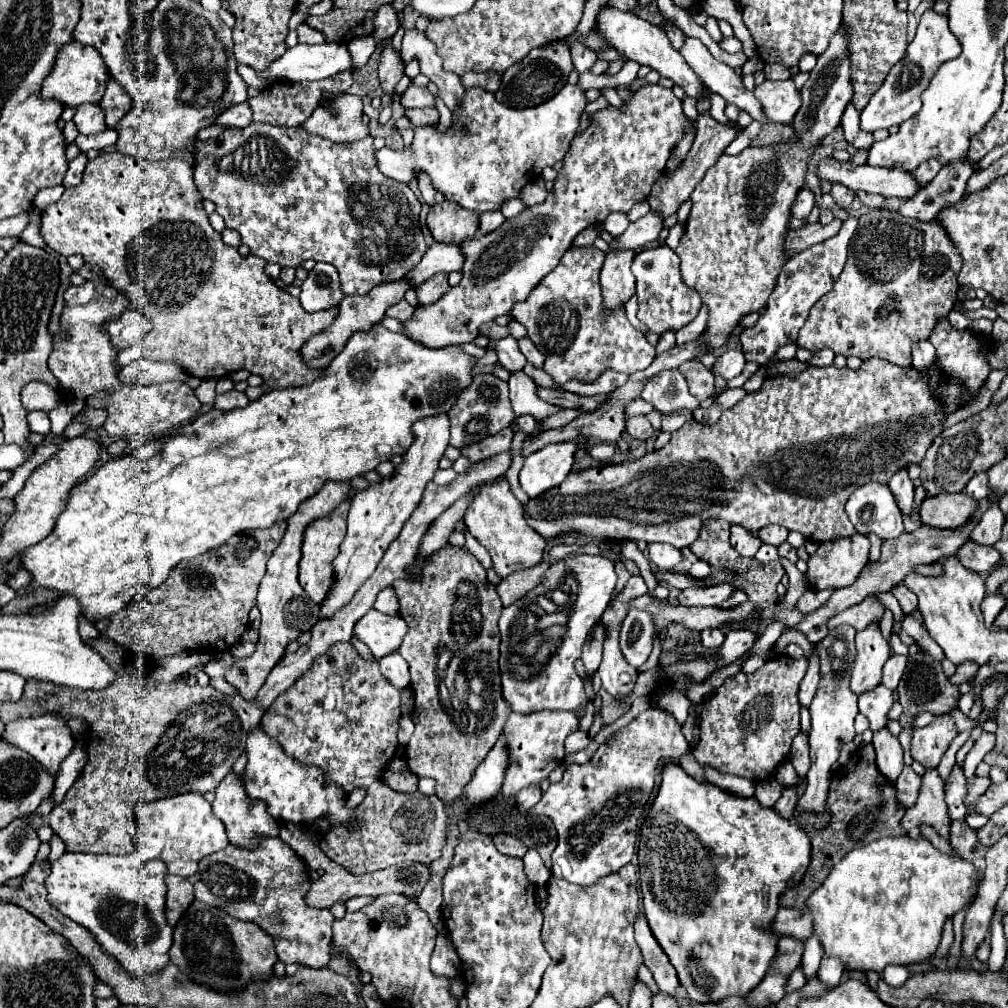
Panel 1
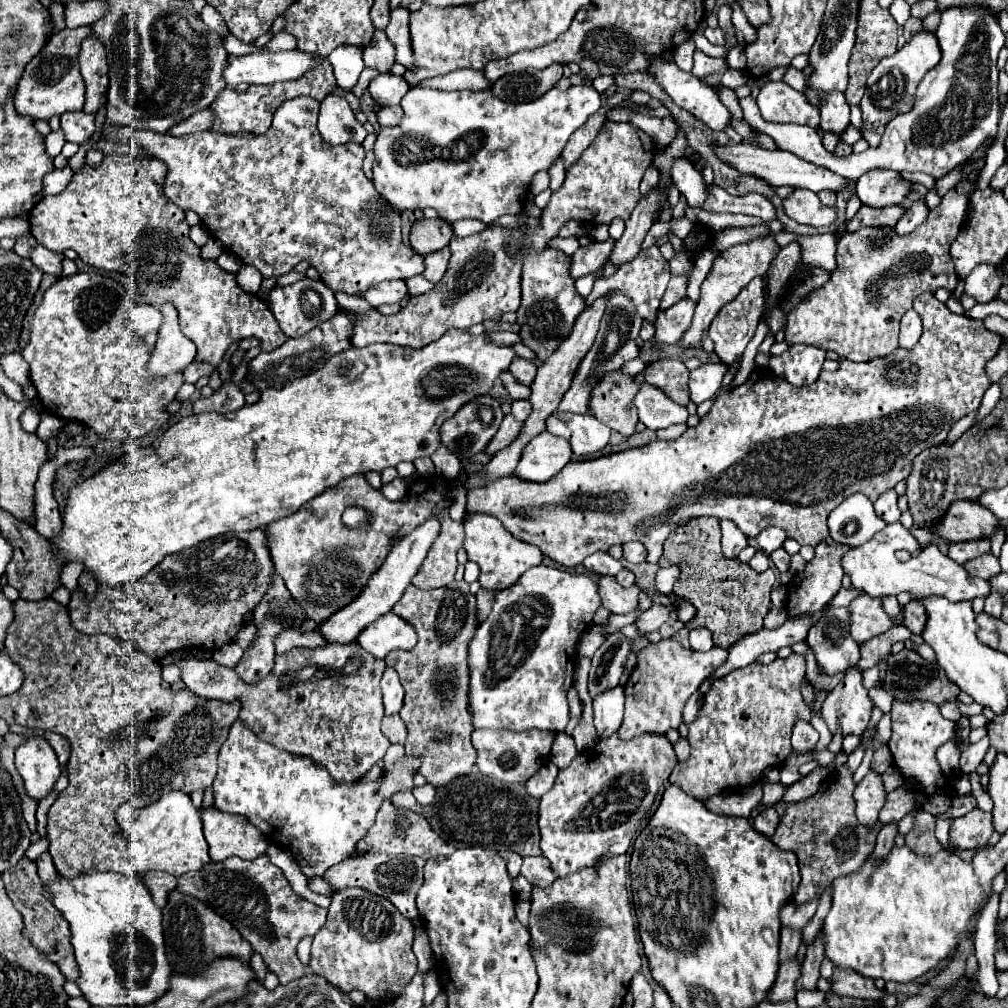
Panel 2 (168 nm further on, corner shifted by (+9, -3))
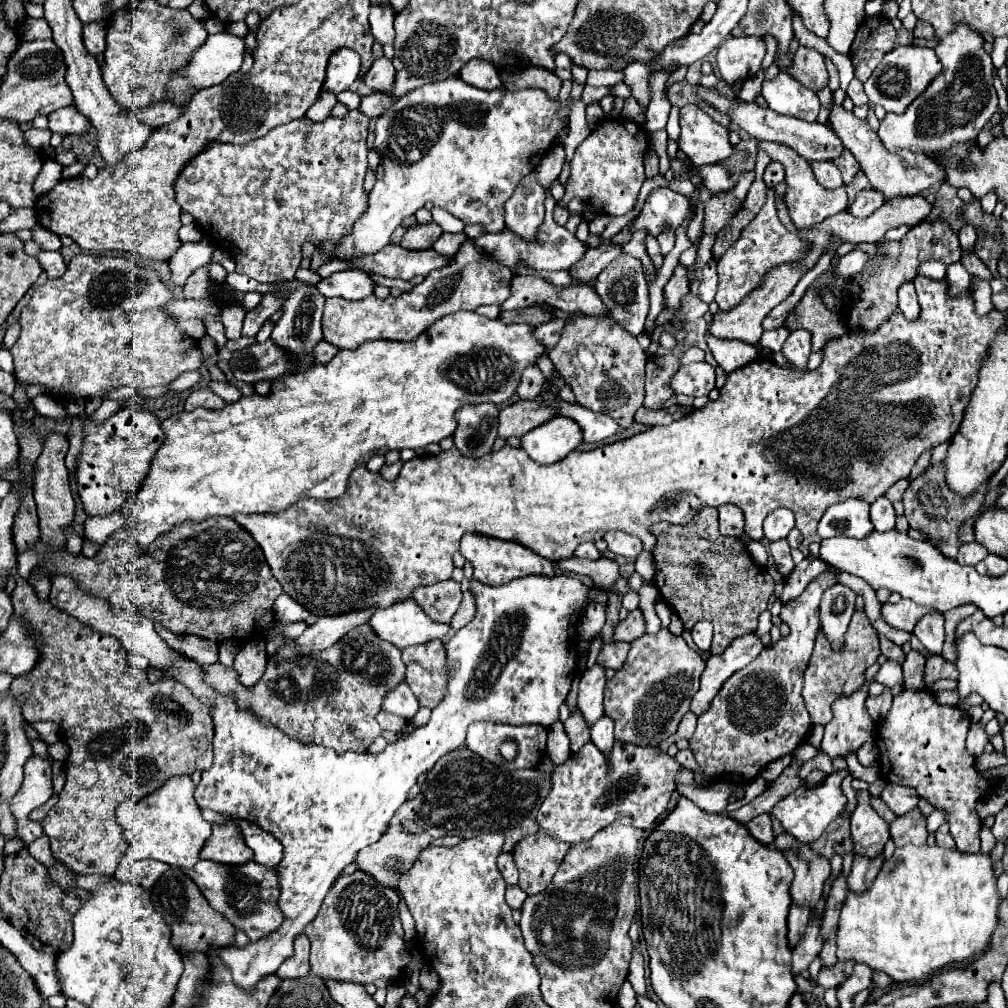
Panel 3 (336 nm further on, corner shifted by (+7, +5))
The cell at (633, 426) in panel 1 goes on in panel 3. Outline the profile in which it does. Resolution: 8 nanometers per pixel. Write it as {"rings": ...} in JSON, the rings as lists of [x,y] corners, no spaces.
{"rings":[[[582,316],[564,326],[560,342],[548,352],[560,378],[572,386],[576,402],[592,412],[608,414],[616,424],[628,428],[634,412],[644,402],[646,354],[634,336],[604,316]]]}

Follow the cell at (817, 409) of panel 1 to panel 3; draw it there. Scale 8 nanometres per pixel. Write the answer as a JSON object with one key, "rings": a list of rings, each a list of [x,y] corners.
{"rings":[[[916,276],[914,286],[916,286],[916,294],[918,294],[920,308],[922,308],[920,318],[916,322],[908,322],[900,314],[900,316],[892,316],[892,320],[884,322],[882,328],[878,328],[876,334],[872,334],[872,336],[852,336],[848,332],[838,340],[830,340],[824,346],[826,356],[824,356],[822,366],[812,370],[812,372],[806,372],[806,374],[792,372],[788,368],[780,368],[768,358],[758,358],[758,360],[746,364],[744,368],[734,370],[728,376],[726,384],[720,388],[718,400],[714,400],[714,402],[710,400],[704,408],[692,410],[690,414],[682,416],[680,420],[672,422],[670,426],[652,426],[642,434],[636,434],[632,438],[626,438],[626,440],[620,440],[614,444],[600,446],[600,448],[590,450],[590,452],[574,450],[564,460],[560,460],[552,466],[540,466],[534,460],[530,460],[526,456],[526,452],[522,452],[522,448],[510,448],[510,446],[504,446],[502,450],[490,452],[490,454],[480,456],[480,458],[462,456],[456,448],[440,452],[438,456],[416,456],[414,460],[410,460],[402,466],[400,476],[394,482],[386,482],[380,474],[372,474],[372,472],[368,472],[366,466],[360,466],[360,468],[354,468],[354,472],[348,480],[348,490],[334,500],[304,498],[278,514],[244,514],[244,516],[234,516],[234,520],[238,524],[242,524],[244,528],[248,528],[248,532],[252,532],[254,540],[260,544],[260,548],[266,556],[266,562],[270,564],[272,574],[282,584],[284,592],[288,596],[292,596],[296,602],[300,602],[302,606],[306,606],[316,616],[328,616],[328,614],[332,616],[332,614],[342,614],[342,612],[350,612],[350,610],[358,610],[358,608],[386,608],[394,602],[408,598],[408,592],[412,592],[412,588],[416,588],[416,586],[428,586],[428,584],[448,580],[452,576],[452,568],[454,568],[452,554],[460,548],[460,538],[466,532],[478,532],[478,534],[494,536],[500,540],[520,542],[522,546],[538,552],[540,556],[544,556],[552,562],[560,562],[560,560],[574,556],[574,550],[578,548],[578,544],[602,540],[610,530],[622,530],[622,532],[628,532],[632,536],[638,536],[644,542],[644,550],[636,558],[636,572],[644,578],[646,584],[648,584],[648,580],[654,578],[654,572],[656,572],[654,558],[652,558],[654,556],[652,548],[656,548],[656,540],[654,540],[654,534],[650,532],[650,528],[662,520],[666,520],[670,524],[688,524],[690,518],[696,512],[700,512],[700,508],[706,508],[706,506],[714,506],[714,508],[718,508],[722,504],[738,506],[746,516],[744,532],[752,540],[764,538],[762,522],[776,508],[792,510],[796,516],[796,528],[802,532],[802,536],[804,538],[814,536],[818,530],[818,522],[824,516],[824,512],[828,510],[828,506],[832,506],[836,502],[844,502],[852,496],[860,496],[862,500],[868,500],[872,504],[876,498],[884,496],[886,490],[896,480],[910,476],[918,456],[926,448],[938,446],[938,444],[950,440],[958,432],[960,422],[964,418],[964,410],[968,408],[970,396],[978,384],[980,368],[984,364],[982,360],[986,358],[986,352],[990,350],[990,342],[996,338],[1002,324],[1006,322],[1006,314],[1002,314],[998,310],[992,310],[988,316],[976,316],[974,300],[972,300],[970,292],[964,292],[958,298],[952,298],[948,294],[946,280],[936,282],[936,280],[926,278],[926,276]]]}

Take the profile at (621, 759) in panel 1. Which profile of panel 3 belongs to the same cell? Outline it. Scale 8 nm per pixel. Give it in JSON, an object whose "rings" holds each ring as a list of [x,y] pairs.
{"rings":[[[592,742],[580,748],[564,764],[556,766],[552,774],[552,790],[538,810],[538,826],[548,836],[576,846],[588,842],[596,832],[610,826],[610,822],[628,816],[632,826],[652,830],[668,810],[670,796],[676,788],[676,772],[680,764],[666,752],[656,748],[642,748],[634,744],[614,742],[614,756],[604,756]]]}

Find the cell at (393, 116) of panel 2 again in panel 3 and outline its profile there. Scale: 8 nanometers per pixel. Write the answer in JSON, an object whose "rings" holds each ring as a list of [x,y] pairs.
{"rings":[[[370,94],[362,98],[360,112],[364,112],[370,118],[380,118],[384,112],[390,110],[390,106],[396,102],[396,96],[392,94]]]}

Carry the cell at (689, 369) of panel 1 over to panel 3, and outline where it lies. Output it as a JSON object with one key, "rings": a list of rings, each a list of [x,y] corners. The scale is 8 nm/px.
{"rings":[[[668,352],[664,356],[654,356],[646,364],[646,398],[644,406],[658,410],[664,406],[668,398],[674,396],[674,390],[670,386],[672,376],[678,372],[680,360]]]}

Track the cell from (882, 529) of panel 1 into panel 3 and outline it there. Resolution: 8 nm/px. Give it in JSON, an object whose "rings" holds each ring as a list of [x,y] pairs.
{"rings":[[[848,498],[844,502],[830,506],[818,524],[820,538],[834,536],[864,538],[872,530],[874,526],[870,520],[870,504],[862,498]]]}

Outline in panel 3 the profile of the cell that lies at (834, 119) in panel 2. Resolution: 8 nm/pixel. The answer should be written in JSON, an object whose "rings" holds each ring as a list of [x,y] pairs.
{"rings":[[[808,48],[796,50],[796,54],[792,58],[792,66],[786,70],[786,74],[790,74],[794,80],[802,82],[812,92],[820,92],[828,86],[828,70],[824,66],[822,54],[808,50]]]}

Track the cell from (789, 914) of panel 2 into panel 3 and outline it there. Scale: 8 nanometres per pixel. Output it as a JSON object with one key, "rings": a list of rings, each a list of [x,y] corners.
{"rings":[[[800,850],[798,856],[790,852],[784,856],[796,874],[790,886],[792,902],[814,908],[823,894],[824,880],[830,876],[830,862],[820,860],[820,856],[812,856],[808,850]]]}

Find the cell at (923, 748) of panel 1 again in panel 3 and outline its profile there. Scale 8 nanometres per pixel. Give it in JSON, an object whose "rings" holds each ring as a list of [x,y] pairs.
{"rings":[[[900,690],[894,696],[892,708],[878,726],[876,746],[880,748],[880,776],[892,784],[916,788],[920,798],[926,798],[932,806],[948,812],[950,832],[956,840],[956,848],[962,852],[980,852],[980,828],[982,820],[974,812],[974,804],[988,794],[994,780],[986,780],[976,768],[974,758],[966,750],[966,734],[970,728],[970,718],[958,706],[942,706],[932,698],[928,690]]]}

